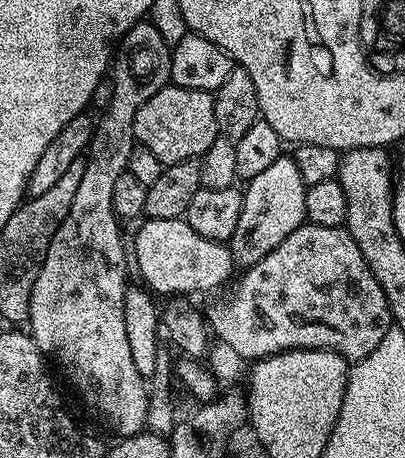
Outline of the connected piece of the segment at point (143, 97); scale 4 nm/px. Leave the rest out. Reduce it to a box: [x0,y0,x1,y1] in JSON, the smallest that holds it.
[26,18,172,437]

